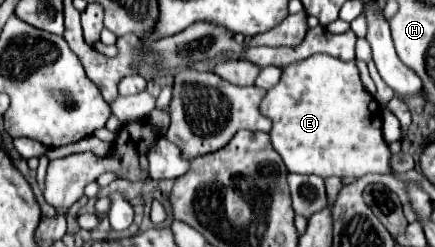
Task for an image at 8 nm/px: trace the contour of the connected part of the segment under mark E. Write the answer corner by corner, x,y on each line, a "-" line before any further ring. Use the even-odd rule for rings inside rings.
312,55
304,61
282,69
282,79
274,85
260,103
260,113
272,119
272,147
284,159
290,173
358,179
368,173
394,175
390,167
390,149
382,137
382,113
378,101
366,91
360,81
356,61
340,61
330,55

